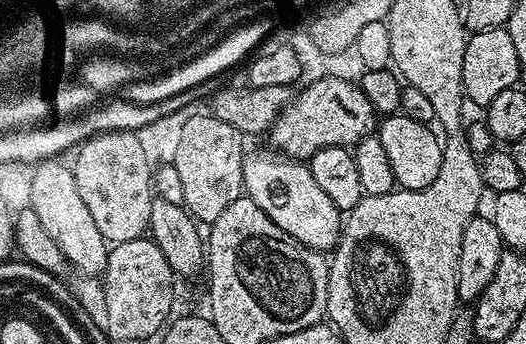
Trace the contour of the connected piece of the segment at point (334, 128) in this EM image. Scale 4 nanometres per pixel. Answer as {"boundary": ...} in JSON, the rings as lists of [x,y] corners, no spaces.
{"boundary":[[[327,76],[310,81],[301,94],[294,96],[278,115],[271,128],[272,144],[284,156],[308,159],[323,147],[356,146],[378,128],[379,114],[371,99],[363,95],[360,84],[347,79]]]}

